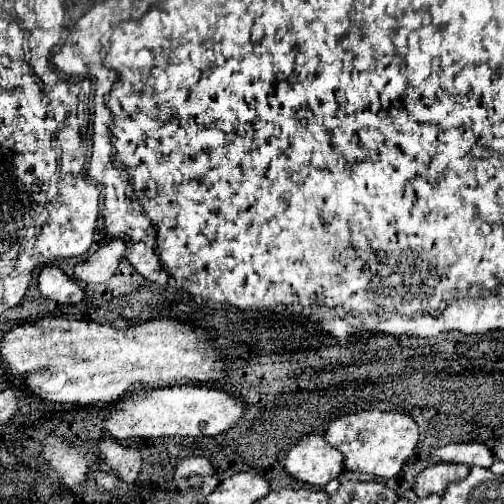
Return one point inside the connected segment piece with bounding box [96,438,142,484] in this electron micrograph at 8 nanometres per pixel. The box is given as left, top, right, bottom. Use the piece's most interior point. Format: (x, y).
(124, 461)

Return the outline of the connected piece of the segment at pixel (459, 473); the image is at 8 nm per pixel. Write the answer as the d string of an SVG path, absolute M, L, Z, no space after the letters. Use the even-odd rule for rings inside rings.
M434 464L434 466L424 468L416 476L416 482L414 482L412 490L414 490L414 494L418 498L428 498L432 494L444 496L446 486L450 482L466 478L468 472L470 472L470 468L468 466L460 466L460 464Z

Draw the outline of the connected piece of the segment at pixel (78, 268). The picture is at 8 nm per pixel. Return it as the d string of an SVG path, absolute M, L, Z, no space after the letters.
M112 240L86 258L82 258L74 266L74 276L76 280L82 280L86 284L102 284L112 278L112 274L118 268L118 262L124 254L124 242L122 240Z

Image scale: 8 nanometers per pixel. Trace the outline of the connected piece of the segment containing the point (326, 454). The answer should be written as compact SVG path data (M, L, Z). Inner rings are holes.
M310 434L292 446L284 458L284 468L292 478L320 488L344 470L342 454L318 434Z

